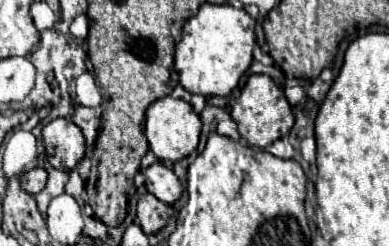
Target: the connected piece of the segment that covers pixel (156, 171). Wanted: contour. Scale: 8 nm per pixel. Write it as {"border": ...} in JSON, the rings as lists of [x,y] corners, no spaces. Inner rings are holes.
{"border":[[[162,162],[152,164],[144,176],[146,176],[146,190],[154,194],[158,200],[166,204],[174,204],[176,200],[180,200],[182,184],[178,176],[170,168],[166,168]]]}

